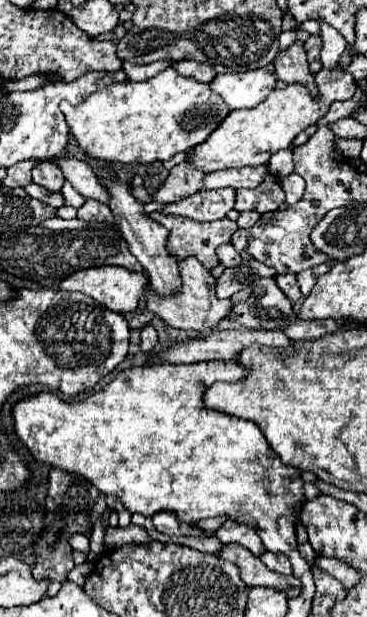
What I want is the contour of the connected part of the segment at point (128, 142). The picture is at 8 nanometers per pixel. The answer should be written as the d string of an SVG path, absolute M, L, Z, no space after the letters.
M173 68L145 82L117 82L93 92L83 104L67 106L65 118L79 148L93 160L147 164L169 160L177 152L205 142L223 122L229 108L221 104L207 84L179 76Z

